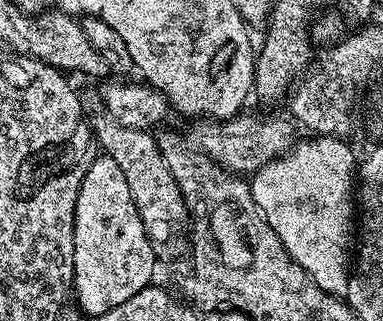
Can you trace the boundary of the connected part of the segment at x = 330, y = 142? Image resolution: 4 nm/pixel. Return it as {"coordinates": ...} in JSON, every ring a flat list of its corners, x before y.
{"coordinates":[[333,135,306,138,310,139,296,144,290,152,279,154,249,180,252,201,256,201,267,225,276,233,294,263,304,269,306,276,327,295,342,297,346,294,352,270,350,226,356,223,356,159,354,163,354,151,345,139,336,139]]}

